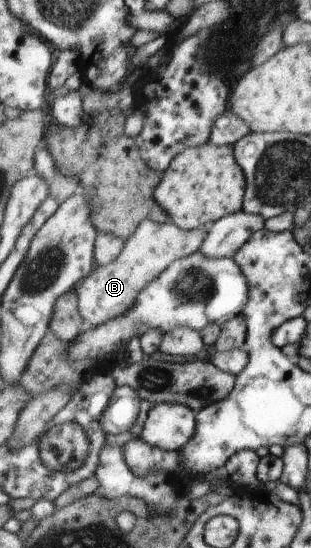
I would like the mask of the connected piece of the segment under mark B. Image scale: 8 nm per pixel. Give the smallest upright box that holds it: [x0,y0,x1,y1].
[76,221,209,328]

